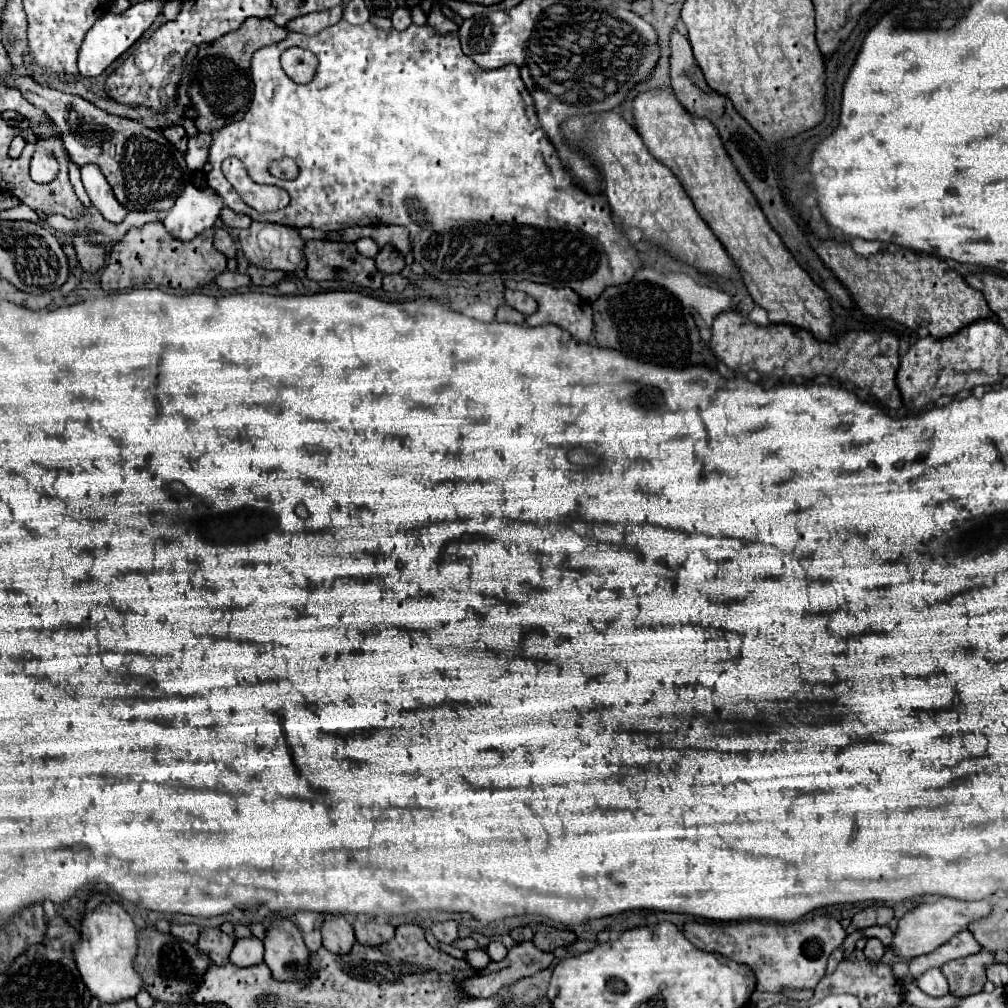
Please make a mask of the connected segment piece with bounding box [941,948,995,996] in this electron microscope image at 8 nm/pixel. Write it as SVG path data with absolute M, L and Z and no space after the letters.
M985 948L979 954L945 962L941 970L949 982L951 994L967 996L967 994L981 992L983 978L985 978L985 964L991 962L995 962L995 956Z

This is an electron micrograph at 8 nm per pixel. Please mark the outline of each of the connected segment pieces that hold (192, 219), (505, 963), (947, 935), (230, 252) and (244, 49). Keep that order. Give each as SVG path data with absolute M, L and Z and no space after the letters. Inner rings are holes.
M187 186L183 194L177 198L175 206L167 212L163 220L167 232L181 240L189 242L203 234L205 230L213 228L219 212L223 208L223 200L215 190L197 190L195 186Z
M521 942L509 950L505 960L491 962L477 976L467 978L463 990L471 998L489 998L503 988L511 988L517 980L545 970L553 960L555 956L551 952L537 950L533 942Z
M939 898L933 904L919 904L915 910L907 912L897 926L895 938L891 942L891 950L899 956L905 958L915 958L921 954L929 954L937 950L941 944L949 942L957 932L969 928L975 918L987 918L991 914L991 904L989 900L979 900L979 902L961 902L953 898Z
M213 228L213 246L215 246L221 254L225 254L227 258L233 258L235 252L237 252L235 242L231 240L231 236L229 236L229 232L227 232L225 228Z
M247 18L239 30L229 32L211 44L199 46L199 52L197 52L195 64L193 64L193 78L189 84L189 98L191 98L191 104L197 106L197 112L205 112L205 122L213 122L213 130L223 128L231 122L237 122L247 114L251 100L253 100L253 80L249 74L249 60L255 50L281 42L285 36L287 36L287 30L277 26L269 18Z

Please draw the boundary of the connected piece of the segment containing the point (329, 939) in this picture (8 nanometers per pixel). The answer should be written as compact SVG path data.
M343 916L327 920L321 926L321 934L323 934L323 946L335 954L349 954L351 946L355 944L353 926Z

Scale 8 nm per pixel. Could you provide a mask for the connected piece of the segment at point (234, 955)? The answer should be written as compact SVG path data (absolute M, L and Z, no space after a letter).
M257 938L237 940L235 950L231 950L229 960L239 968L249 968L263 962L263 942Z

